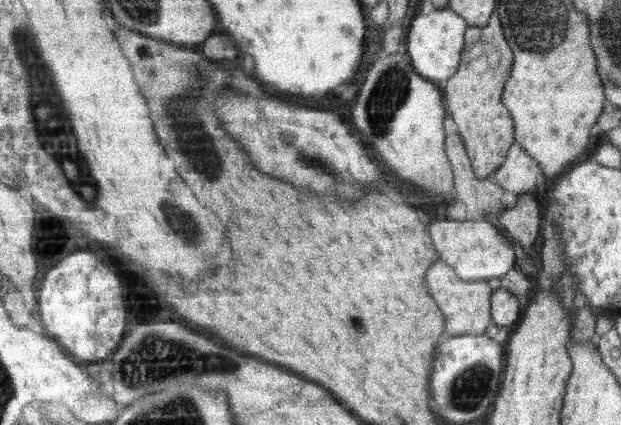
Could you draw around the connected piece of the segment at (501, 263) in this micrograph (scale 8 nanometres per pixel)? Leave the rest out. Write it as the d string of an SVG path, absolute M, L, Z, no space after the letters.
M447 217L432 223L429 230L433 233L432 238L440 253L440 259L453 266L464 281L501 278L515 267L513 243L507 239L508 234L500 226L484 220L457 221Z

